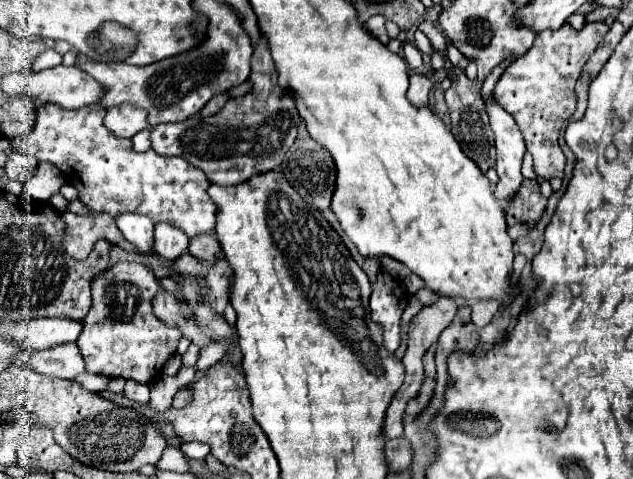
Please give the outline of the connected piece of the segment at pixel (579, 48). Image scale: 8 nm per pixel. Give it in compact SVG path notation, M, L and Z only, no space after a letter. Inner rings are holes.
M564 23L556 31L540 31L526 55L518 57L518 61L502 73L494 87L496 103L514 117L526 139L528 153L534 157L534 173L546 181L562 177L564 173L566 155L560 149L558 137L566 127L566 121L576 111L578 97L574 85L582 73L582 67L596 51L606 31L606 23L586 23L582 31L574 31L570 23Z

